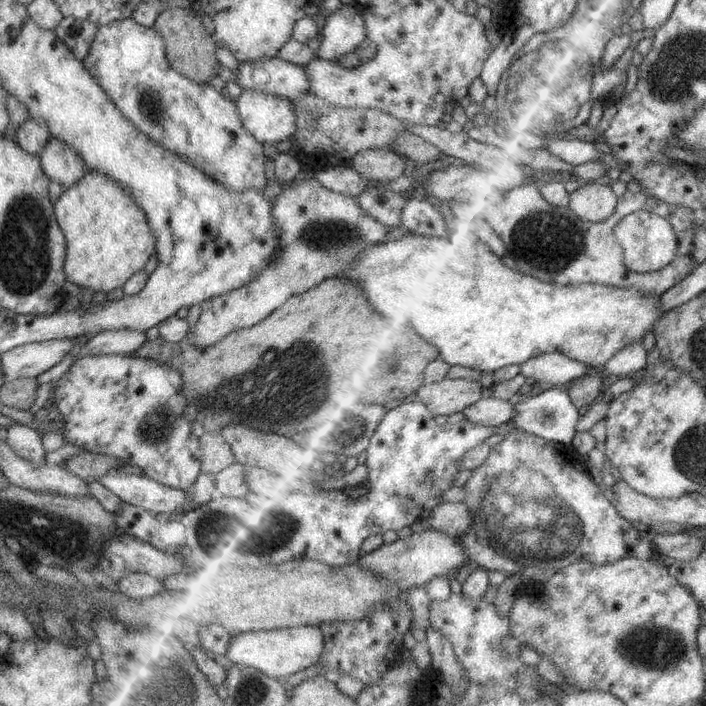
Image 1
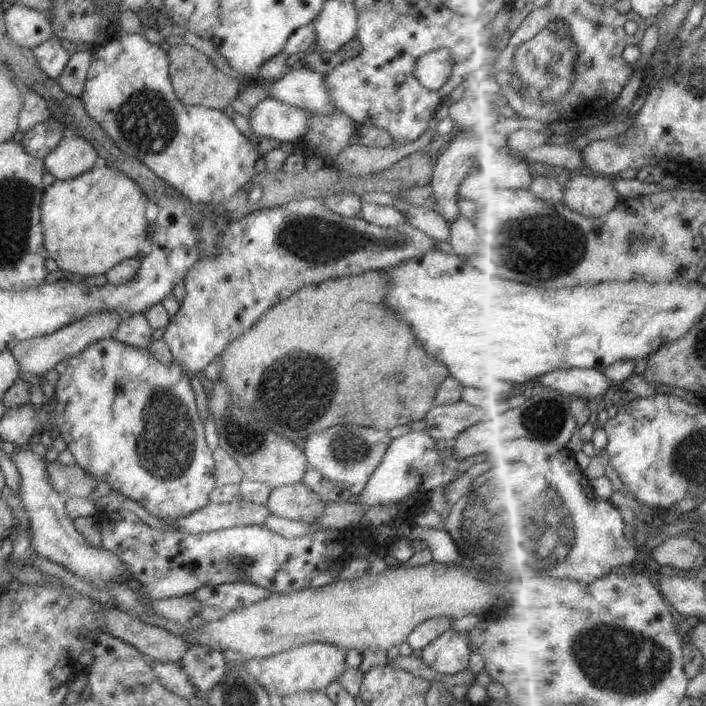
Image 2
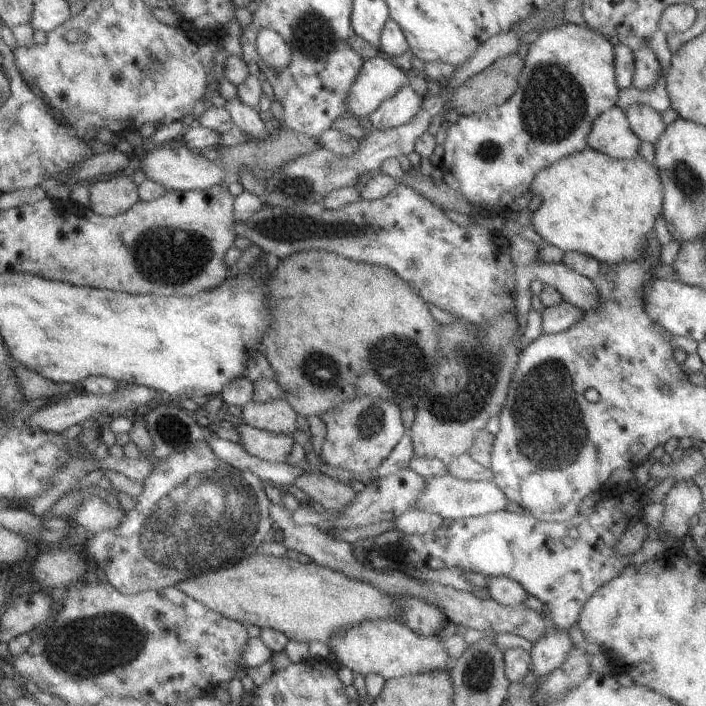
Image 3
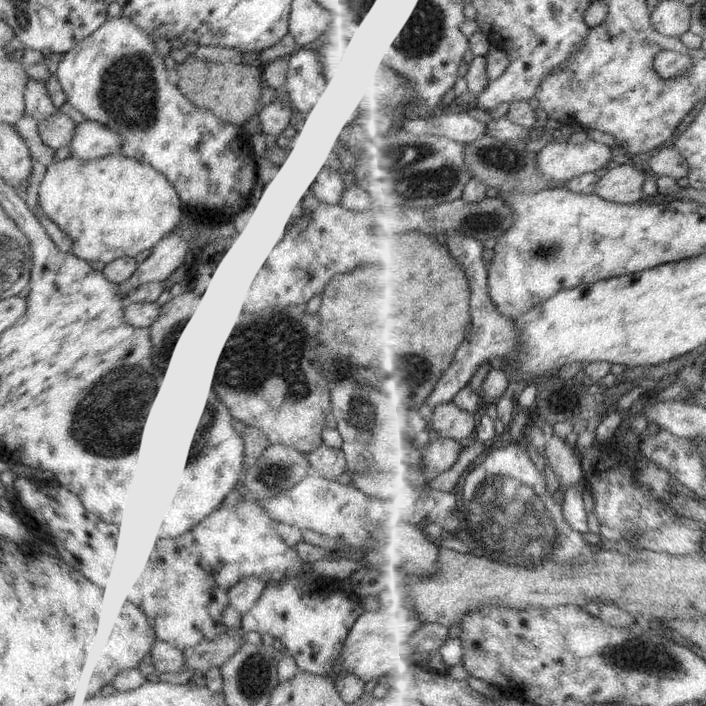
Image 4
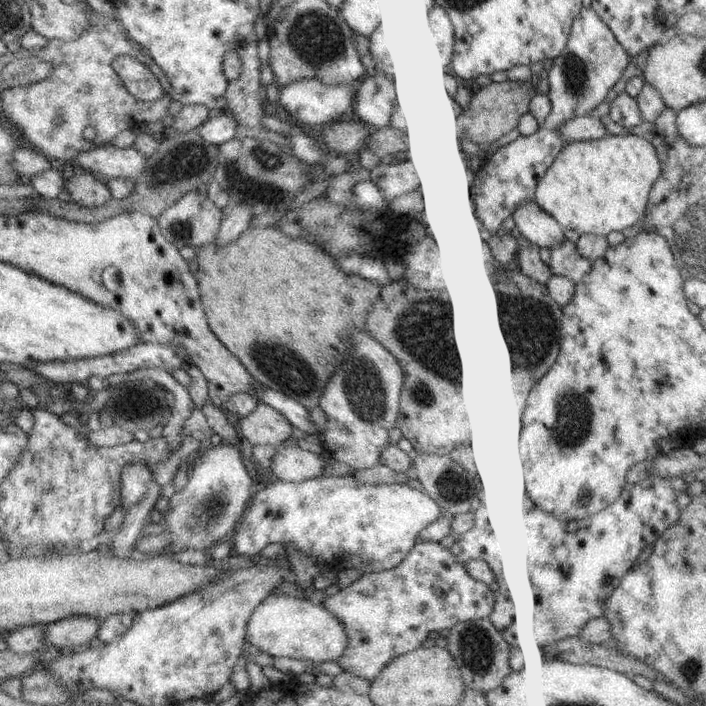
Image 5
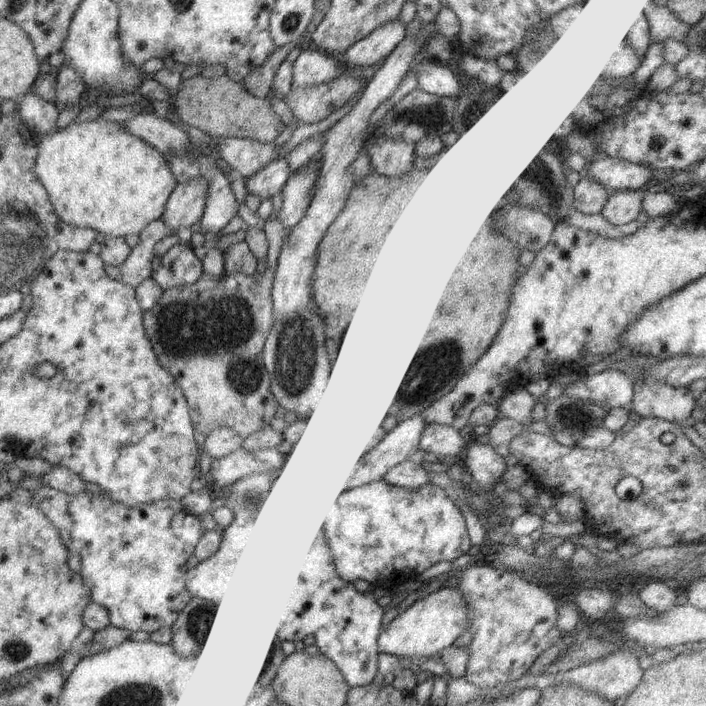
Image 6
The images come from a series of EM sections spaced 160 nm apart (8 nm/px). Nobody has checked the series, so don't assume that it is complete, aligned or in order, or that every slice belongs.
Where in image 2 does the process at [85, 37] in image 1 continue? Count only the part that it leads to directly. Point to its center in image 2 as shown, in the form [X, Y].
[74, 80]

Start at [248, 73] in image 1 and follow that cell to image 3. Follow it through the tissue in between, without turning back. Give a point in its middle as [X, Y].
[378, 80]

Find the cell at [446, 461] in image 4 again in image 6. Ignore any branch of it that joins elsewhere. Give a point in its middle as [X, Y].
[406, 474]

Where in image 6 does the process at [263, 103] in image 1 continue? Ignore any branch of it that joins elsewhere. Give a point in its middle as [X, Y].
[308, 68]

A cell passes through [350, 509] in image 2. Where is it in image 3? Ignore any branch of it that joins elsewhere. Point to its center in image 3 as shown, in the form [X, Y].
[323, 492]

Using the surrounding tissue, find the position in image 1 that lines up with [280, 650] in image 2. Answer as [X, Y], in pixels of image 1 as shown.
[281, 626]

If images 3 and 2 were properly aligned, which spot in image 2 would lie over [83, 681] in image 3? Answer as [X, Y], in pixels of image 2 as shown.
[625, 685]

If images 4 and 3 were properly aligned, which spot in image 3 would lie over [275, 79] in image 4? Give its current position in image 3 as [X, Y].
[422, 99]

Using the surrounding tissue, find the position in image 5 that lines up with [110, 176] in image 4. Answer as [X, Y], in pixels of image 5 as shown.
[596, 162]

